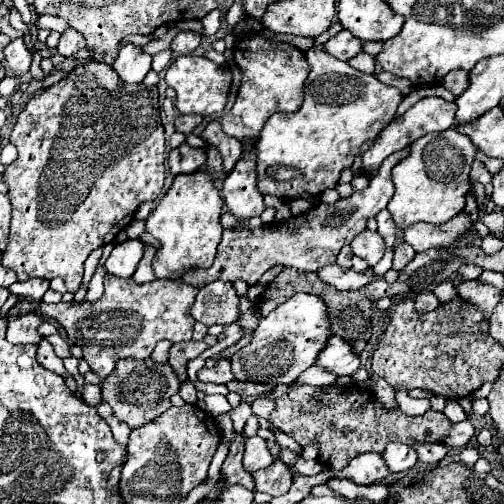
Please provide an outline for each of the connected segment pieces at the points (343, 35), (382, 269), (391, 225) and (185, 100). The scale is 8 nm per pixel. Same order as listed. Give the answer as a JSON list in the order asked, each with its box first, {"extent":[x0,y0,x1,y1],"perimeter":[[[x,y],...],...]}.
[{"extent":[324,29,362,61],"perimeter":[[[342,29],[324,43],[324,49],[340,61],[350,61],[354,55],[362,51],[362,41],[356,39],[348,29]]]},{"extent":[373,247,394,275],"perimeter":[[[394,247],[387,249],[384,257],[373,267],[376,275],[384,275],[389,269],[392,268],[394,250]]]},{"extent":[376,209,398,247],"perimeter":[[[382,209],[376,215],[376,219],[378,219],[378,233],[384,237],[386,247],[392,247],[396,241],[396,233],[398,233],[398,227],[396,227],[392,215],[388,215],[388,209]]]},{"extent":[166,55,232,117],"perimeter":[[[178,55],[172,65],[166,69],[166,83],[176,91],[176,109],[184,115],[198,113],[202,117],[212,117],[216,113],[222,113],[226,107],[228,91],[232,85],[232,73],[224,65],[216,65],[214,61],[206,57],[196,55]]]}]

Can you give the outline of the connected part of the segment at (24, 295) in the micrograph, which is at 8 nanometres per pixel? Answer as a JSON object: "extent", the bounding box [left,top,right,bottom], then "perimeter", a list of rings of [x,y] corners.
{"extent":[10,277,50,301],"perimeter":[[[34,277],[34,279],[28,279],[28,281],[16,281],[16,283],[12,283],[10,293],[18,295],[20,299],[40,301],[40,299],[42,299],[42,295],[48,291],[48,287],[50,287],[50,281]]]}

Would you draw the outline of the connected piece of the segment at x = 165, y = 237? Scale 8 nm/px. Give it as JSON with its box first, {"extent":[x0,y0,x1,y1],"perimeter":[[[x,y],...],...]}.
{"extent":[146,169,222,279],"perimeter":[[[200,169],[190,175],[178,175],[146,219],[146,231],[160,241],[154,257],[154,273],[158,279],[182,279],[190,269],[206,269],[214,257],[222,237],[222,197],[212,185],[210,173]]]}

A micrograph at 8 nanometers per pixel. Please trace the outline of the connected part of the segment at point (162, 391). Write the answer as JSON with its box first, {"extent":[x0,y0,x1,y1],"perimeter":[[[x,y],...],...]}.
{"extent":[102,359,180,429],"perimeter":[[[120,359],[110,377],[102,383],[102,397],[104,401],[110,403],[114,415],[134,429],[156,419],[158,415],[162,415],[166,409],[172,407],[170,397],[178,393],[180,379],[176,379],[176,373],[172,371],[172,367],[168,367],[168,363],[158,365],[158,363],[122,363],[122,361],[126,359]]]}

